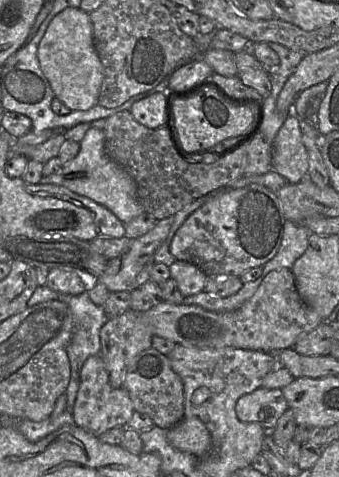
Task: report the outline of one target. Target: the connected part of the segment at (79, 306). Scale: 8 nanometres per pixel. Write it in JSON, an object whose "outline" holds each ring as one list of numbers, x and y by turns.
{"outline":[[37,286,27,306,32,307,36,304,49,300,58,300,67,304,71,310,73,318,73,334,66,351,70,362,70,381,66,389,67,407,66,409,73,412,74,402,77,396,80,383,80,370,86,361,92,355,100,354,100,329,108,320,102,306,95,305,89,298,87,291,80,295,61,294,51,290,48,286]]}

